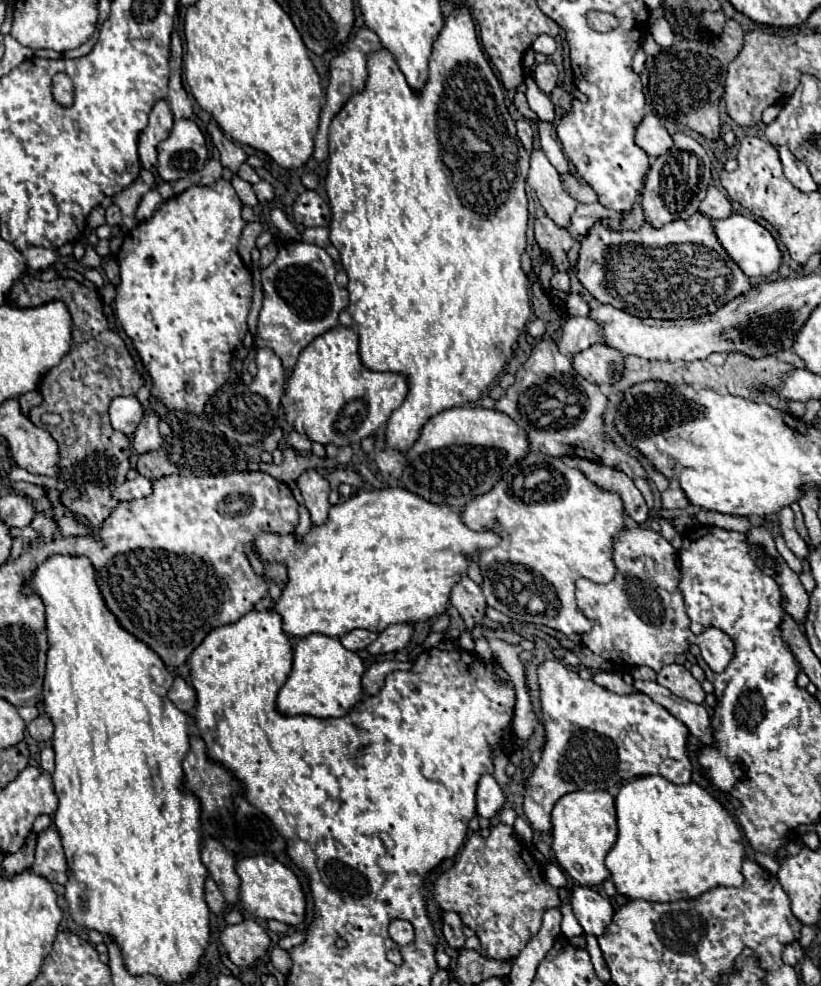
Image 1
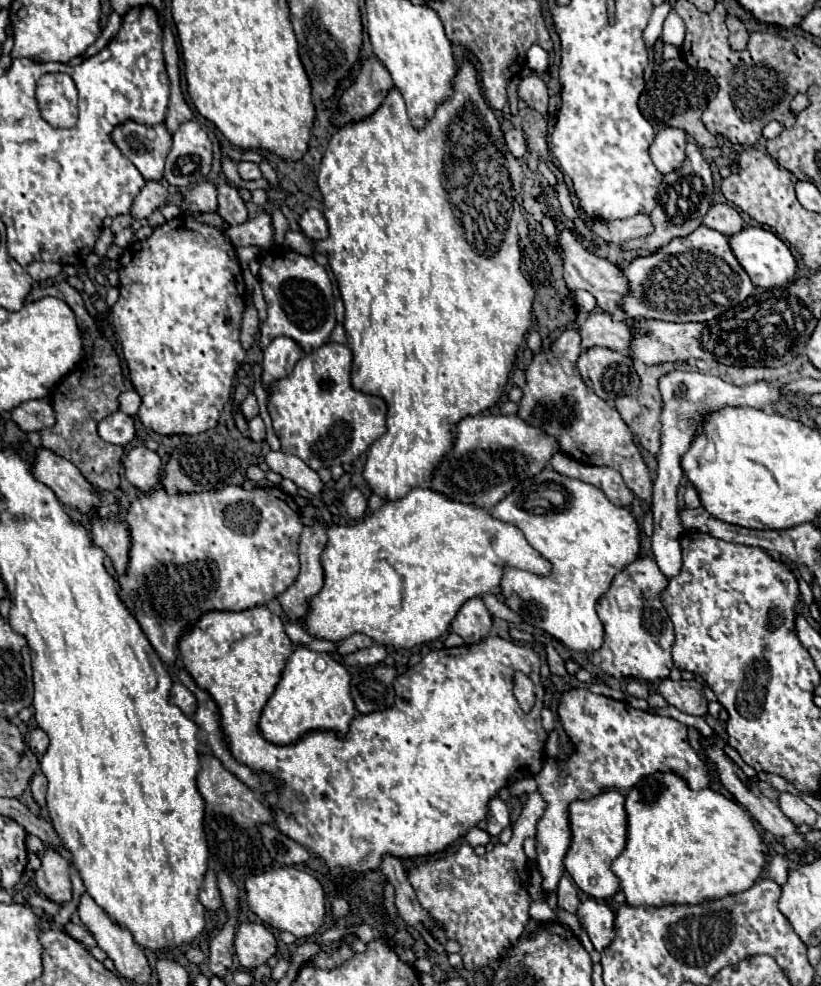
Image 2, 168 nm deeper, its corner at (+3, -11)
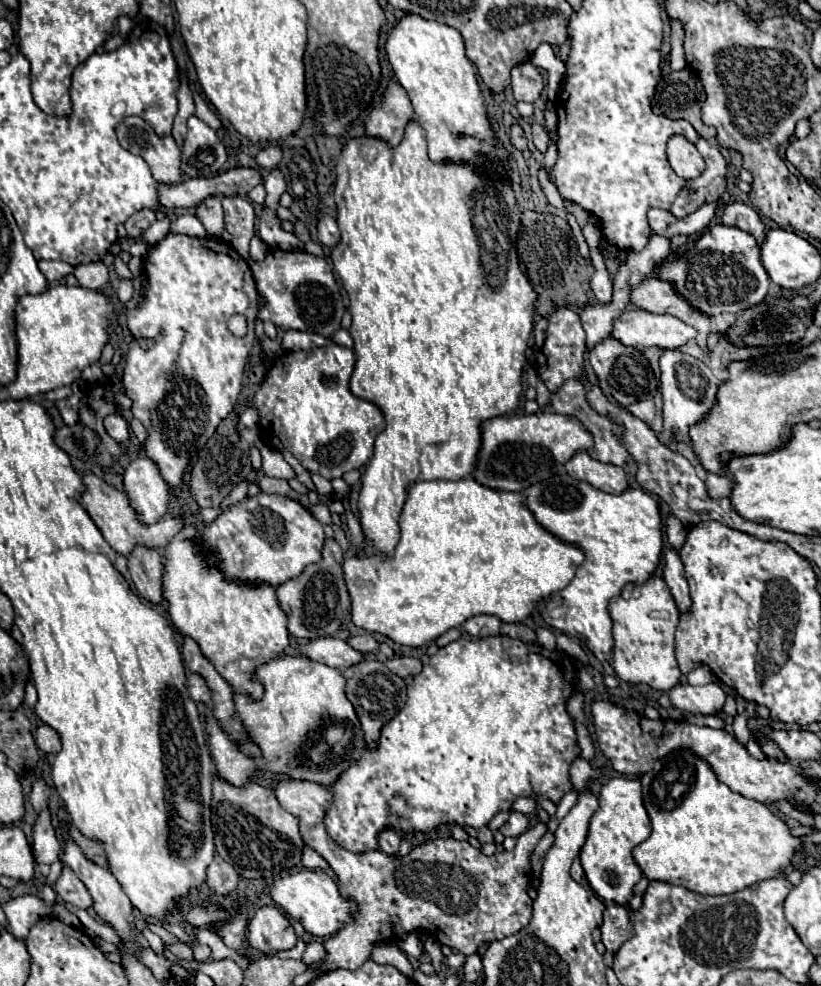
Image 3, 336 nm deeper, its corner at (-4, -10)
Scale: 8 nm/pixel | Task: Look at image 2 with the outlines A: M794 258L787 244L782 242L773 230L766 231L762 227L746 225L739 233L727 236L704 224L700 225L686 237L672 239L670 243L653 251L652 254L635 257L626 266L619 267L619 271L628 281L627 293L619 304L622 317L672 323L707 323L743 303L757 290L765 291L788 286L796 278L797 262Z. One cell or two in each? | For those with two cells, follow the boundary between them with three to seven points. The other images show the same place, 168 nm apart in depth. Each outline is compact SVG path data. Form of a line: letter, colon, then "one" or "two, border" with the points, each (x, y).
A: two, border (728, 236), (727, 243), (733, 256), (756, 290)

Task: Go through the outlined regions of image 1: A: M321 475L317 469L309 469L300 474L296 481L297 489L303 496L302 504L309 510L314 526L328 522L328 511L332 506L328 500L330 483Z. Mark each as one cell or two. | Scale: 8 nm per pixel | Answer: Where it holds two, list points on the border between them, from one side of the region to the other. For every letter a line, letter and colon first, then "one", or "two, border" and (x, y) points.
A: one

